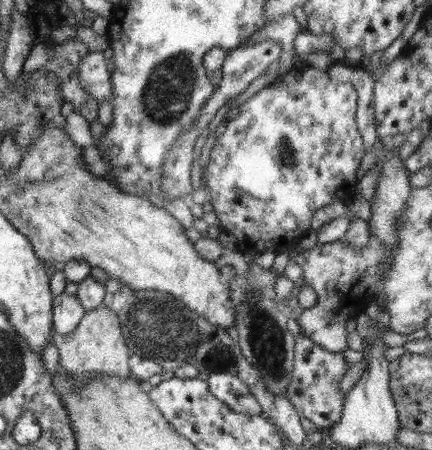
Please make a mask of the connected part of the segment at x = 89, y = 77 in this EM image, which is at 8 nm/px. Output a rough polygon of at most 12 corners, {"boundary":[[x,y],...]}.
{"boundary":[[101,51],[81,59],[81,88],[100,103],[112,100],[113,86]]}

